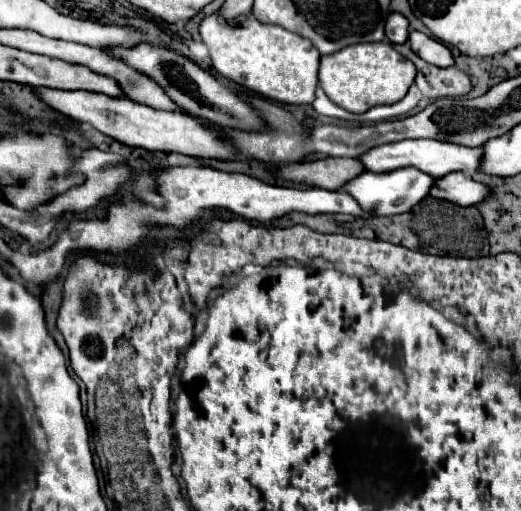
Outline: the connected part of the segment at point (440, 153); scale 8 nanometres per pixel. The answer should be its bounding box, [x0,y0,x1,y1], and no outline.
[361,139,483,179]

